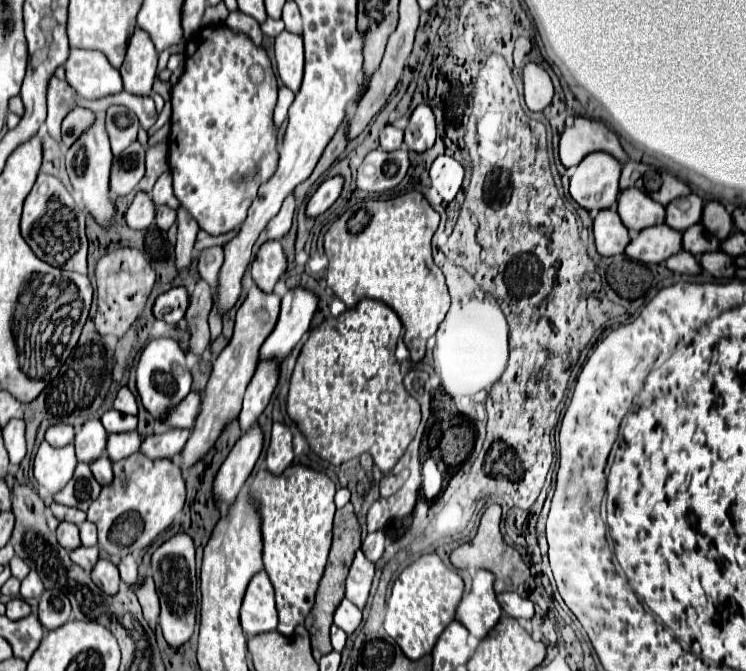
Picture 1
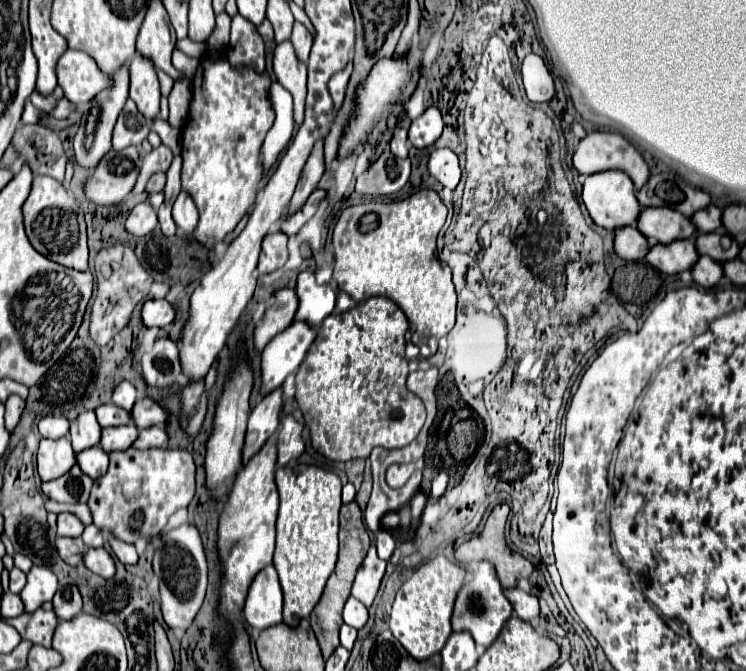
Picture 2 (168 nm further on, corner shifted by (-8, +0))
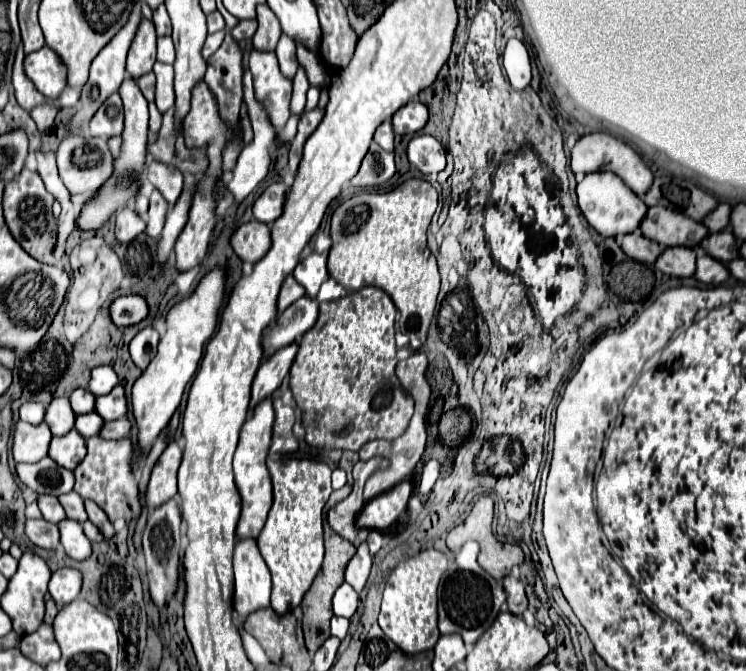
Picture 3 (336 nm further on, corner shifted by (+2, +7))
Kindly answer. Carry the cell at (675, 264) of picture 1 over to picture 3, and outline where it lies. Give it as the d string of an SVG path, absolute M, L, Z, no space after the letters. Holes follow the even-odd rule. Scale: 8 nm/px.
M707 253L697 255L697 269L695 269L695 279L707 285L721 285L729 277L729 271L725 269L725 263L709 257Z

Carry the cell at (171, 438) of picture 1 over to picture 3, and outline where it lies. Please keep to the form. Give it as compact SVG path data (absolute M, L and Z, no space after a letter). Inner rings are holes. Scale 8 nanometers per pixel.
M117 419L105 423L105 427L99 433L103 439L125 439L131 435L131 421L129 419Z

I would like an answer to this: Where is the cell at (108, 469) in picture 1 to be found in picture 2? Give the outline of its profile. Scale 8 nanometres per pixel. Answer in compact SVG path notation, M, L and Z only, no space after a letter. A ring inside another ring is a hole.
M99 446L77 452L77 466L91 478L103 476L103 472L107 472L107 452L103 452Z

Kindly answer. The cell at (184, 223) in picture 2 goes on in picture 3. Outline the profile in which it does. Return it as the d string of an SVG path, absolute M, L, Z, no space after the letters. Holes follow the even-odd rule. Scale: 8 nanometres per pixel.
M153 161L149 165L149 181L153 183L155 189L161 191L169 207L173 207L173 201L181 195L181 189L185 185L183 173L175 167L175 163L157 163Z

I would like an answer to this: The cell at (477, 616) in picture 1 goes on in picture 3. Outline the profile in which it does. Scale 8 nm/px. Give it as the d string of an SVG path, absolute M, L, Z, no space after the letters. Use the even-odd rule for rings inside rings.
M475 541L465 543L451 561L449 569L443 573L439 583L439 631L459 633L465 641L465 647L471 651L475 641L493 625L495 617L505 603L505 591L499 581L485 573L477 563L479 545Z

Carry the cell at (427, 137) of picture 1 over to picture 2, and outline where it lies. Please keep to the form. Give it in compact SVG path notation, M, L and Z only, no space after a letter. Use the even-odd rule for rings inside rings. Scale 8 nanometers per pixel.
M427 108L419 118L415 118L411 122L409 128L409 142L415 148L427 148L431 146L443 130L443 120L441 120L441 112L437 108Z

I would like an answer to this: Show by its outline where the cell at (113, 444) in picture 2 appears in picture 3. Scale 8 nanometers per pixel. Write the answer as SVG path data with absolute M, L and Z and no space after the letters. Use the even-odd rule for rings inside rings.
M97 413L77 415L77 421L75 421L75 429L77 429L83 437L93 437L93 435L97 435L97 429L101 429L101 425L105 425L105 421L101 421L101 417L97 417Z

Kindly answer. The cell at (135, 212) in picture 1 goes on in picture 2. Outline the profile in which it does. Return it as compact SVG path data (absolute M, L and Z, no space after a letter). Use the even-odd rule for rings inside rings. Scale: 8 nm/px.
M149 202L137 204L125 222L127 232L133 236L147 236L155 230L155 226L157 226L157 214Z

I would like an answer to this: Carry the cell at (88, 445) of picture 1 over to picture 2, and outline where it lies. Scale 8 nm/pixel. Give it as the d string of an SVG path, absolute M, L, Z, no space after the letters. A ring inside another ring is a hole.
M93 410L81 412L77 418L71 420L69 426L69 438L75 452L87 450L91 446L99 446L99 422L95 420Z

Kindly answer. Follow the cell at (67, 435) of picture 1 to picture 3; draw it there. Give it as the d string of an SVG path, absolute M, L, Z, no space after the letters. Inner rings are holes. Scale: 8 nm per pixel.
M25 403L19 409L19 417L21 421L27 421L31 425L39 425L45 421L45 405L43 403Z

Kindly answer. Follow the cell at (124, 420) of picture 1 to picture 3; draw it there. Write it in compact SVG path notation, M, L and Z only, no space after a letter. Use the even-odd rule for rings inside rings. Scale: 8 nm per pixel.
M75 389L69 397L71 401L71 407L77 415L81 413L93 413L93 401L95 401L95 395L89 393L89 389Z

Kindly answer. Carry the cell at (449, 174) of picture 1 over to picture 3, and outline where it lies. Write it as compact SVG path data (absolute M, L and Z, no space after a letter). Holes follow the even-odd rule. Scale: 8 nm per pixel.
M431 135L413 137L407 145L407 155L423 175L437 175L445 169L445 147Z

